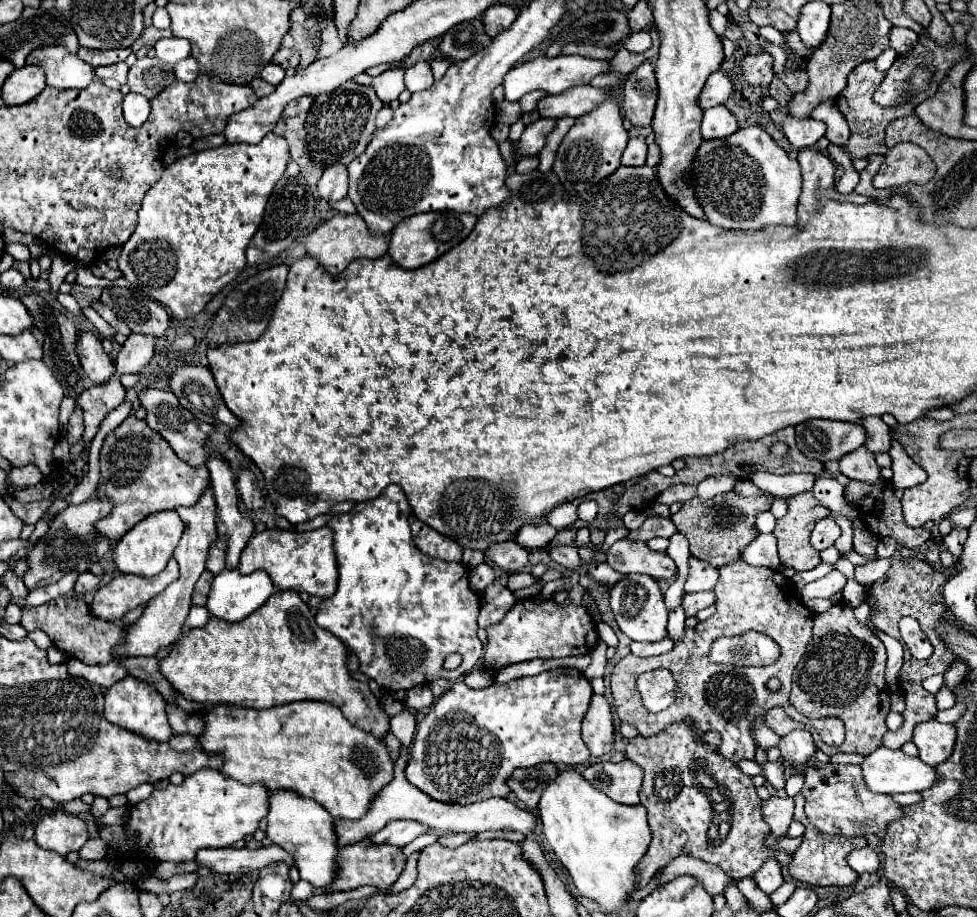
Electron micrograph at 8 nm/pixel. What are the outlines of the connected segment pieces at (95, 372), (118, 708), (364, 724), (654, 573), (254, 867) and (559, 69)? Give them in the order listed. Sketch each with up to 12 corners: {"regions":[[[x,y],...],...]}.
{"regions":[[[96,333],[76,337],[76,355],[94,383],[114,375],[114,363]],[[132,675],[104,693],[106,721],[168,741],[166,701]],[[298,591],[236,625],[210,617],[160,673],[184,699],[340,707],[390,719]],[[622,539],[608,549],[608,565],[618,573],[652,579],[676,575],[666,553],[644,541]],[[276,847],[198,849],[200,867],[252,873],[292,857]],[[538,57],[504,77],[505,99],[560,95],[608,73],[610,61]]]}

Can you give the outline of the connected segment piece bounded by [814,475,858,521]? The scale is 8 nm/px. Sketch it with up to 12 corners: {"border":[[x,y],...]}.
{"border":[[818,475],[814,495],[834,515],[850,521],[856,509],[834,477]]}

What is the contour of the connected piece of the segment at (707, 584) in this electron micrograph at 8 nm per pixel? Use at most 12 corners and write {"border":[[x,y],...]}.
{"border":[[690,559],[686,593],[712,591],[720,573],[716,567]]}

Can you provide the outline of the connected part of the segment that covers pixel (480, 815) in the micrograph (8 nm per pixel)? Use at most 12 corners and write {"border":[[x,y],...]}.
{"border":[[408,751],[368,813],[336,823],[346,847],[396,819],[438,833],[532,833],[536,817],[490,797],[432,801],[404,777]]}

